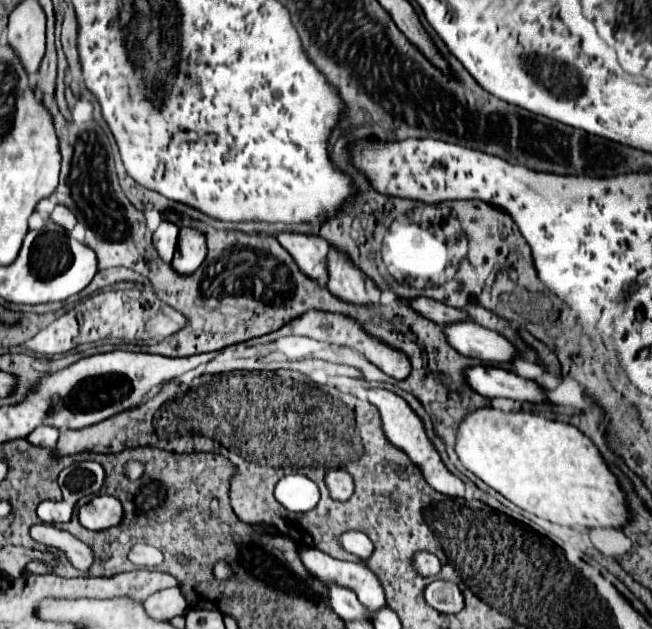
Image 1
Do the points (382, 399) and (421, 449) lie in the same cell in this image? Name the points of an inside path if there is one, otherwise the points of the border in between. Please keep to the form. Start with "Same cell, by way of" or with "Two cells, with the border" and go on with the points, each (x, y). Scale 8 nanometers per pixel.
Same cell, by way of (403, 423)

